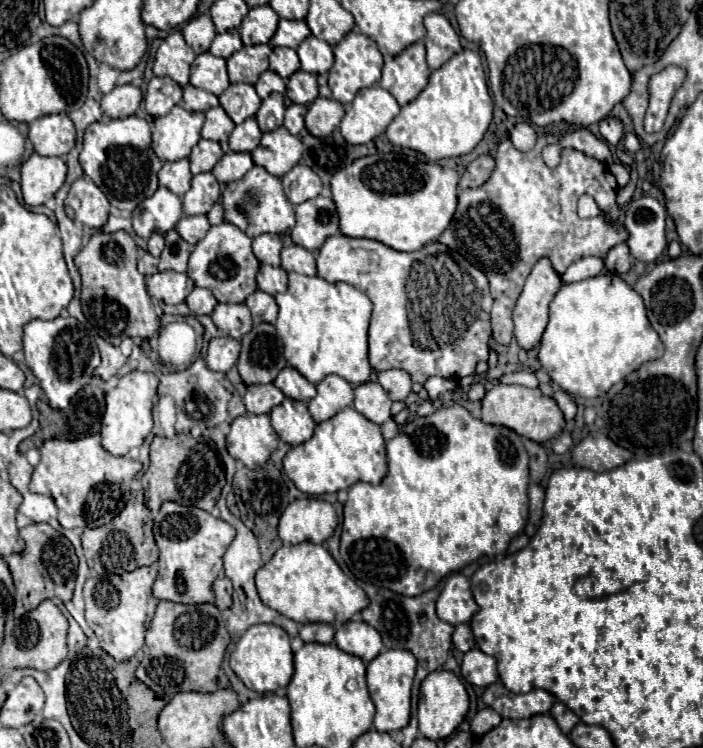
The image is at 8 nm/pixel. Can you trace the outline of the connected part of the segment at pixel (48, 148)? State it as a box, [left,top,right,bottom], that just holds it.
[28,114,76,156]

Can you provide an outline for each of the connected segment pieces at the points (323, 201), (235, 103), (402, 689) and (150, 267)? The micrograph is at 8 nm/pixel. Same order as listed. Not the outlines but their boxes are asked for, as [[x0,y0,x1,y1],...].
[[292,196,340,250],[220,84,260,124],[366,650,416,732],[138,252,158,276]]

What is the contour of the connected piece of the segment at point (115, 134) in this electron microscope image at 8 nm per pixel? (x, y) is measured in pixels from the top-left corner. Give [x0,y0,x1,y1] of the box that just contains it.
[80,116,160,210]

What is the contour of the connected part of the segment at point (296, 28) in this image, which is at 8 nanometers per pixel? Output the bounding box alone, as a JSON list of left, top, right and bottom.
[270,20,312,48]

